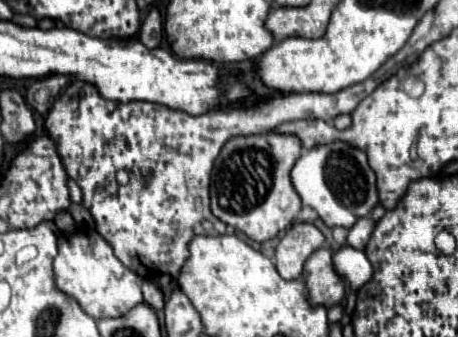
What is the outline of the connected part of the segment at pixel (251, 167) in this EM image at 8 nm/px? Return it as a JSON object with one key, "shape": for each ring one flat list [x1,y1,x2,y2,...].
{"shape":[[257,134,231,138,215,160,211,172,211,212,221,222,243,232,255,242,267,242,285,230,301,210,289,172,303,148,297,136]]}

